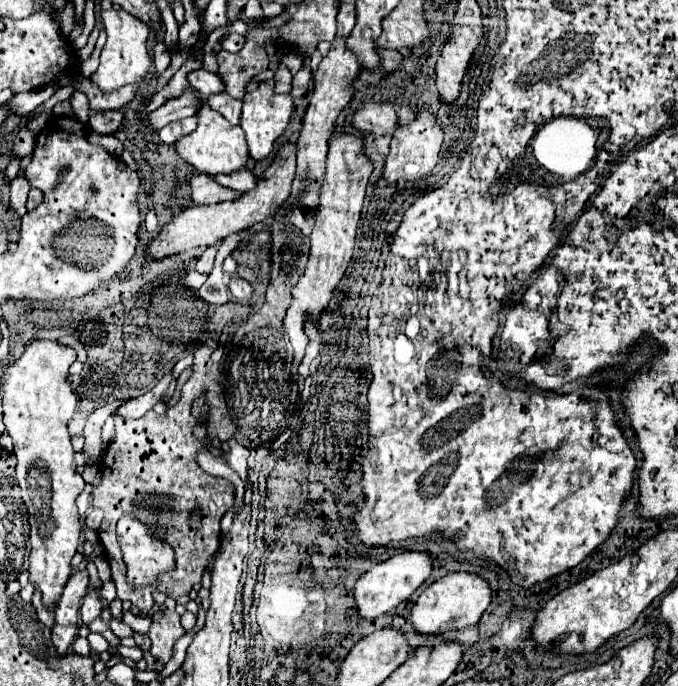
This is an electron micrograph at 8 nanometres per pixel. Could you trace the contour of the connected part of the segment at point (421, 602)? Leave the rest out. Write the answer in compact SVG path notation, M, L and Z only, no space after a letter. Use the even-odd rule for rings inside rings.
M449 573L437 579L419 595L411 609L411 625L421 635L443 635L449 631L459 631L477 625L489 603L491 589L485 579L469 573Z

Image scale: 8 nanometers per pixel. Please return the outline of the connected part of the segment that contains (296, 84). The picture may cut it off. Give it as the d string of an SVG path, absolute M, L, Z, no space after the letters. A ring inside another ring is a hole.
M303 65L295 75L293 75L293 89L291 89L291 97L303 97L307 91L307 85L311 81L311 69L307 65Z

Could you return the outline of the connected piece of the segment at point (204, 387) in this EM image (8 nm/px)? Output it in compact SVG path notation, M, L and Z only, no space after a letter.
M213 339L197 347L191 363L193 373L183 385L181 399L163 415L149 411L141 419L115 417L117 435L101 459L101 483L93 489L93 507L103 509L105 517L97 535L111 565L111 579L117 585L117 597L129 599L137 607L143 607L143 601L127 583L127 567L115 537L117 521L123 515L135 515L143 521L143 525L159 533L159 539L163 539L175 551L175 581L181 581L179 575L183 575L183 595L187 595L187 589L191 589L187 575L207 569L207 559L213 555L213 551L217 551L221 535L219 521L225 513L225 507L235 501L233 485L227 479L207 475L195 461L197 451L207 449L205 443L193 437L193 427L201 423L199 419L191 417L191 401L195 397L205 393L211 403L209 419L205 421L209 441L213 437L229 441L235 433L235 425L231 423L227 405L223 401L221 367L219 363L211 361L211 353L215 349L217 341Z

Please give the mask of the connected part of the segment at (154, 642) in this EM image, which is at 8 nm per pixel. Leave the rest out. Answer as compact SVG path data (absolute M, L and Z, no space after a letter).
M163 609L161 619L151 619L151 627L147 631L147 637L151 639L151 653L155 659L169 661L175 641L185 633L185 629L179 623L179 615L175 611Z

